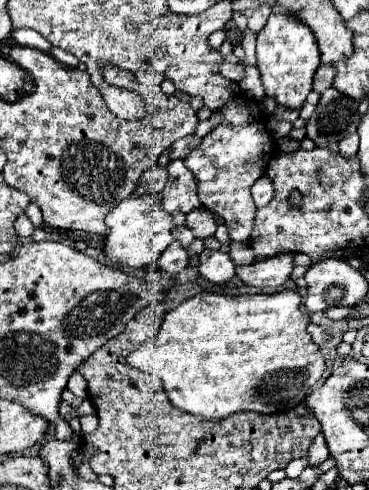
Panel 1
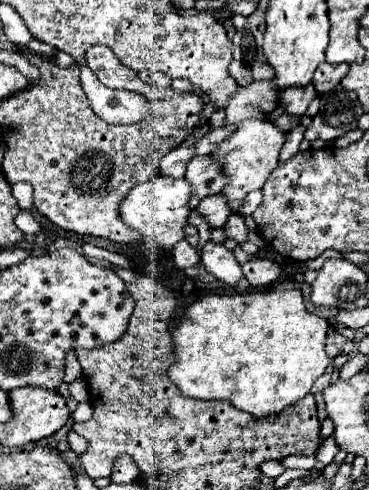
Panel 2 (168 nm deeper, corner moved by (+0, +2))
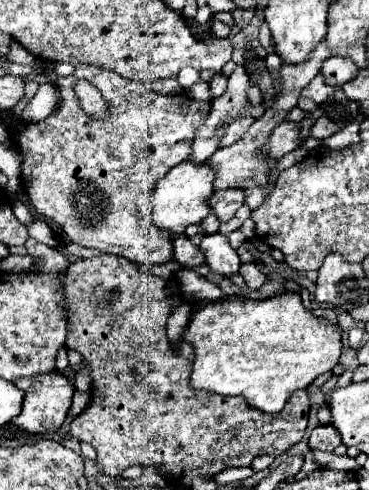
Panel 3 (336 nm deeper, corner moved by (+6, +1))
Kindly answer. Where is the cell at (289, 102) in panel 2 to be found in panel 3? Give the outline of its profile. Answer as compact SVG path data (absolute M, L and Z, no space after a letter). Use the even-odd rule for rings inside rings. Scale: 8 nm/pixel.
M318 74L318 76L312 78L312 82L306 86L306 90L302 88L300 96L302 96L302 98L312 98L316 104L322 104L322 102L326 102L326 98L330 98L332 92L334 92L334 88L328 86L328 84L324 82L324 78Z

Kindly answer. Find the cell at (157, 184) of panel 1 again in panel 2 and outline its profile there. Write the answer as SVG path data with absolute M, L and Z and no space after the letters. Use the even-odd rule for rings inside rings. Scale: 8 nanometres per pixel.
M206 121L200 129L196 129L194 135L190 135L180 147L176 147L174 151L170 151L170 153L162 159L162 171L160 171L160 173L162 173L162 175L168 175L168 177L174 177L174 179L184 177L188 161L192 161L192 159L196 157L194 145L196 145L208 131L210 131L210 125L208 125L208 121Z

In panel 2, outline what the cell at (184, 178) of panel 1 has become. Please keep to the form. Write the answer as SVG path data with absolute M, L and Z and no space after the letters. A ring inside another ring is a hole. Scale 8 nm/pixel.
M196 157L188 163L186 169L186 181L190 181L192 187L196 187L196 193L192 197L192 209L196 207L196 201L204 199L206 195L216 195L224 189L226 177L222 165L214 157Z

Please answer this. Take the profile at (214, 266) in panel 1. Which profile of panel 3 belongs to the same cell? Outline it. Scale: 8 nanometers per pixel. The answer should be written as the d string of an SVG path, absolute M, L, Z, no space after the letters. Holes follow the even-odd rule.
M216 234L204 236L200 242L200 250L206 256L206 266L220 276L236 276L240 268L240 260L236 250L228 244L228 238Z

